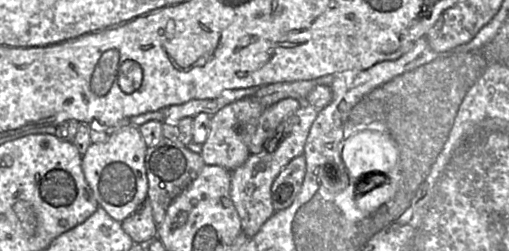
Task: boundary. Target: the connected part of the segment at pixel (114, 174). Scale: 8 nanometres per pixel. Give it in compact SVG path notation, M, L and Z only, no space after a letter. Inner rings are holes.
M127 126L110 134L105 142L92 142L82 155L82 170L99 207L120 223L147 199L146 150L138 127Z

